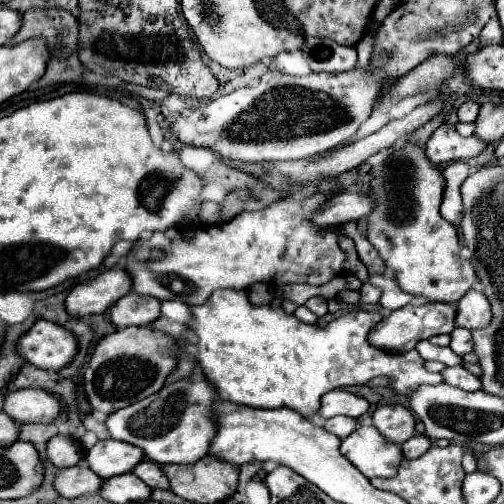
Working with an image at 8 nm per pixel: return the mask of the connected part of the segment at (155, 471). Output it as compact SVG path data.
M142 460L142 462L134 468L134 474L136 474L142 482L146 482L152 490L154 490L154 488L160 488L160 490L168 490L168 488L170 488L168 478L164 476L162 468L160 468L158 464L150 462L150 460Z

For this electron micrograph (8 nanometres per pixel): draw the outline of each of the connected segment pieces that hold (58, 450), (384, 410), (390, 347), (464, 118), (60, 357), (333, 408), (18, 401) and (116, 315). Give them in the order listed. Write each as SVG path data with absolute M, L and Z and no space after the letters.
M58 434L48 442L48 460L58 468L76 466L82 460L82 446L78 440Z
M400 404L378 406L372 418L374 418L374 426L398 446L414 436L414 426L416 426L414 416L408 408Z
M424 304L424 306L404 306L394 310L390 316L372 326L368 342L386 352L410 352L420 340L426 340L436 334L450 334L454 328L456 308L454 304Z
M464 102L458 108L458 122L474 122L478 116L480 106L476 102Z
M38 320L18 340L18 350L30 364L38 368L60 370L74 360L78 352L78 340L62 326L48 320Z
M330 390L322 396L320 414L324 418L332 418L338 414L344 414L350 418L360 418L362 414L368 412L368 408L370 408L370 404L362 396L356 396L346 390Z
M16 390L4 400L4 412L20 424L54 422L60 416L60 402L46 390Z
M130 292L114 304L110 310L110 320L116 328L150 326L160 318L160 306L162 302L154 296L140 296L136 292Z

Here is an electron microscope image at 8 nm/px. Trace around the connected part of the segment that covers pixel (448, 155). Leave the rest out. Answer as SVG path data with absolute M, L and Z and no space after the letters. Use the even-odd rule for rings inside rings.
M442 124L426 142L424 152L426 158L434 164L434 166L442 166L446 162L454 162L454 160L468 160L478 156L482 150L486 148L486 144L482 140L478 140L476 136L470 138L462 138L454 126L450 124Z

